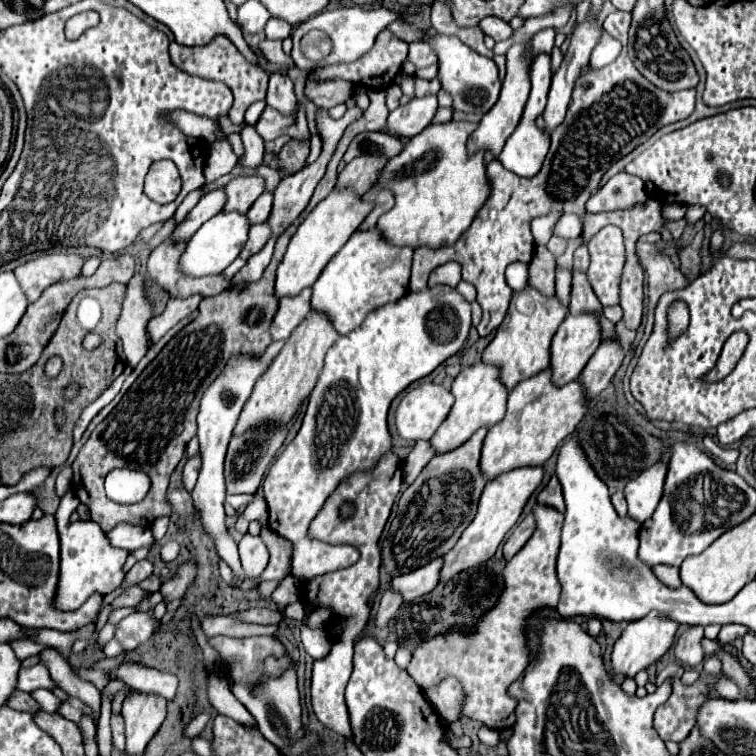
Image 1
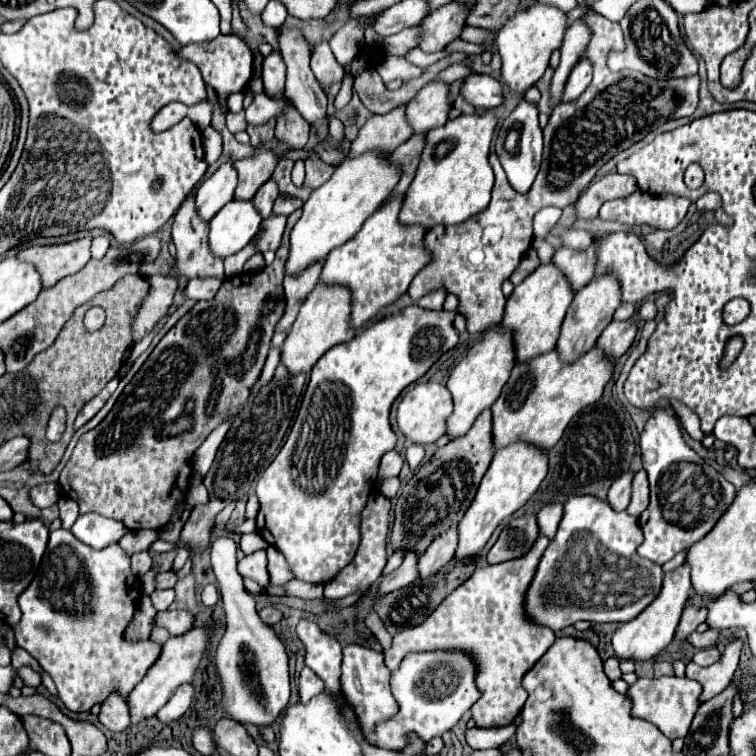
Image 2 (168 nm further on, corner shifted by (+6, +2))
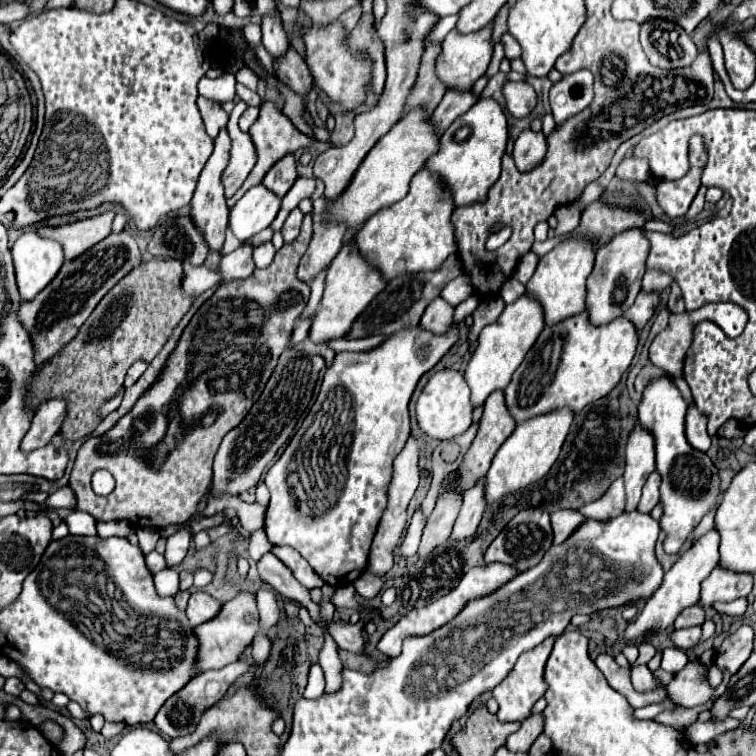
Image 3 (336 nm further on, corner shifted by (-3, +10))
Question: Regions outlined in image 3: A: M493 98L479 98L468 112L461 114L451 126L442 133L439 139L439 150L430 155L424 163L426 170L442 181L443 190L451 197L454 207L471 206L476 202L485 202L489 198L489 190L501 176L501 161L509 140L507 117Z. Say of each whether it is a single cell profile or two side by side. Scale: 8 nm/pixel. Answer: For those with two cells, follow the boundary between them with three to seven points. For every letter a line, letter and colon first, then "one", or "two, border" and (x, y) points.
A: one

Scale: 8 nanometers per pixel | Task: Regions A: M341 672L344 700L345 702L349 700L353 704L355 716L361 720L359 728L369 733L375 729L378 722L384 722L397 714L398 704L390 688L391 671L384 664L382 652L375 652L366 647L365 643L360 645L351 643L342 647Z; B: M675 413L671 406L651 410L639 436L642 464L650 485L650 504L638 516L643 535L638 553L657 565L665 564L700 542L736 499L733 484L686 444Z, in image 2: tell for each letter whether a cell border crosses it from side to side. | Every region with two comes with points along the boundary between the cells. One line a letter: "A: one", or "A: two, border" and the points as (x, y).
A: one
B: one

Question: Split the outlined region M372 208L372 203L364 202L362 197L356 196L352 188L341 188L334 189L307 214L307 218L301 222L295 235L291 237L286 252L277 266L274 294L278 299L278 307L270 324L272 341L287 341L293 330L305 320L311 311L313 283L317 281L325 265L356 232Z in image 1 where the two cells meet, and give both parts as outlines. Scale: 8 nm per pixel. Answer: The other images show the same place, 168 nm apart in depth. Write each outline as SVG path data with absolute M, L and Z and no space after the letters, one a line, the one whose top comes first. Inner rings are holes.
M352 188L334 189L321 200L298 226L277 266L274 285L276 299L294 297L303 289L312 287L325 265L356 232L372 208L372 203L364 202L362 197L356 196Z
M308 287L297 296L278 299L277 313L270 324L272 341L287 341L293 330L305 320L311 311L311 293L311 287Z

